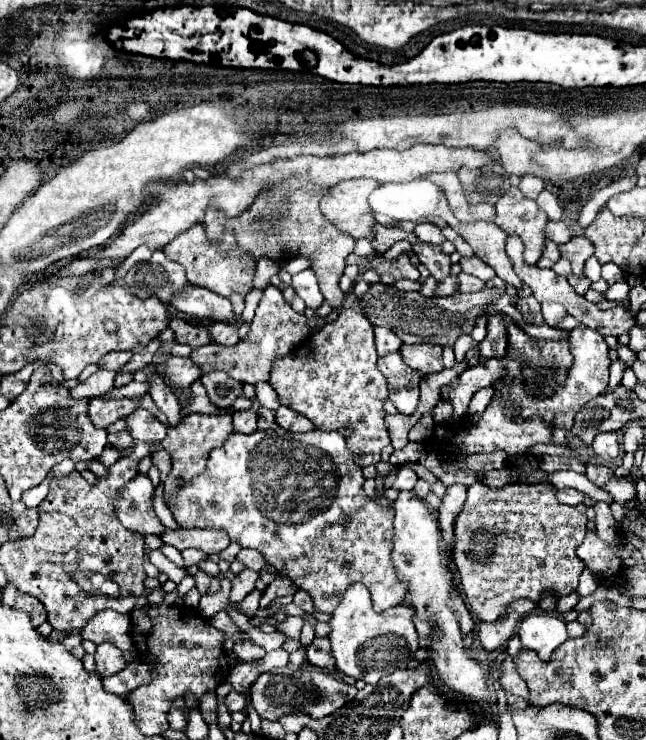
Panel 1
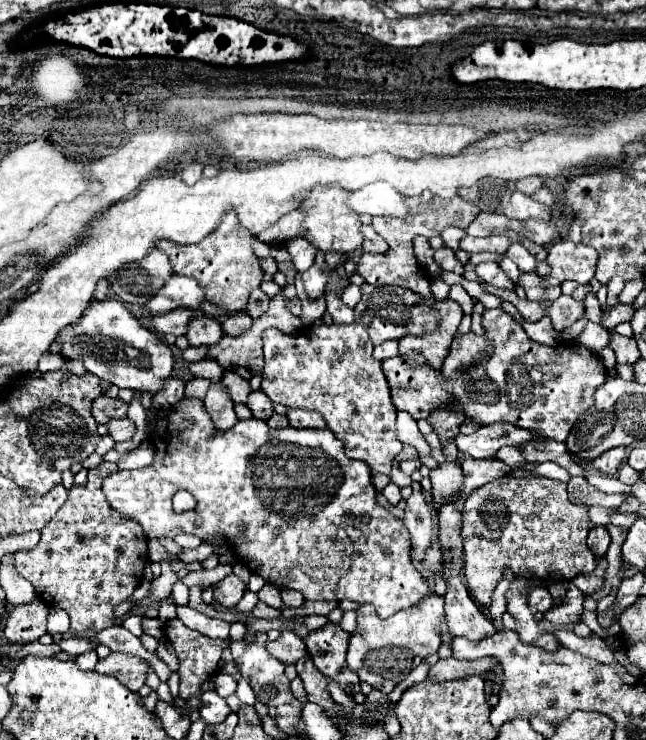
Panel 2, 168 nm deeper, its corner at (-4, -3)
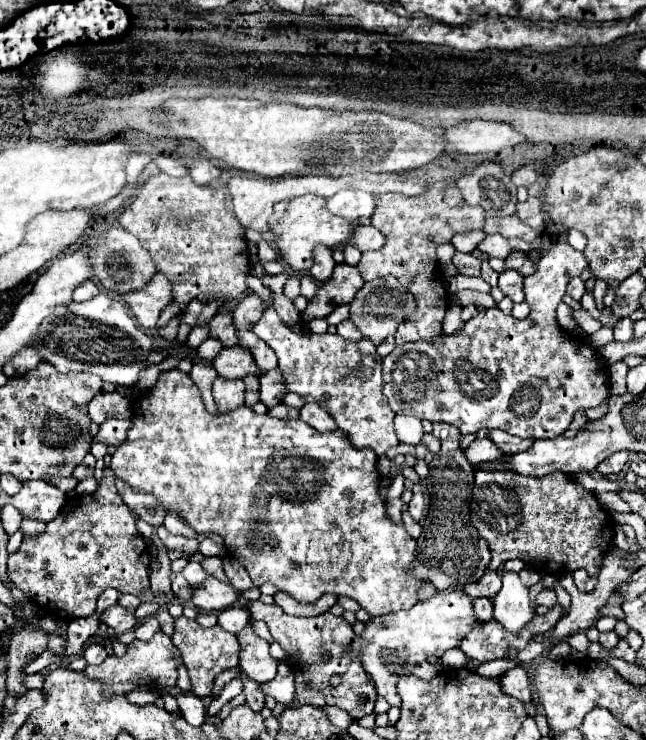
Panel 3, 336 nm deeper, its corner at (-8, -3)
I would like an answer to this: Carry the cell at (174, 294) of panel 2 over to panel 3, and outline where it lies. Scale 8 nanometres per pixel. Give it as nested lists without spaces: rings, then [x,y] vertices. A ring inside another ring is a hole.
[[[158,272],[152,278],[152,282],[144,286],[144,290],[126,294],[122,298],[130,304],[134,316],[142,328],[154,328],[160,318],[160,312],[168,304],[172,304],[172,282],[168,282],[168,278]]]

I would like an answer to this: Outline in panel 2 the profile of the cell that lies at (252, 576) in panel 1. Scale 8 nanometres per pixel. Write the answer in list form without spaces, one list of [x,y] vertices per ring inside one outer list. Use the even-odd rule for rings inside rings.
[[[234,574],[220,580],[214,588],[214,600],[224,608],[234,608],[242,596],[244,596],[244,584]]]

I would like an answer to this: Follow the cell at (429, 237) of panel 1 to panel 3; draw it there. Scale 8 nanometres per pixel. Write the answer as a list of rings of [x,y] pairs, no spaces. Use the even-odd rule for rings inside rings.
[[[472,230],[472,232],[464,232],[464,234],[456,234],[452,238],[452,244],[458,252],[472,252],[484,238],[486,238],[486,234],[482,230]]]

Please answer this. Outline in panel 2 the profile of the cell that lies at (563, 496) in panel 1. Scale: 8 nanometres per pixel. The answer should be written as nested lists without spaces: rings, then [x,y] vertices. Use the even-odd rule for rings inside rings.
[[[574,476],[568,484],[568,498],[574,504],[586,504],[586,506],[610,506],[618,508],[626,500],[626,494],[606,494],[590,486],[584,478]]]

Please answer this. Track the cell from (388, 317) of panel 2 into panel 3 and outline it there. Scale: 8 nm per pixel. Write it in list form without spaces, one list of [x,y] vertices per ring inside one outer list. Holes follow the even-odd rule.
[[[376,278],[372,282],[366,282],[356,298],[350,304],[350,318],[352,322],[356,322],[356,326],[360,328],[360,332],[370,338],[374,344],[384,342],[384,338],[394,336],[396,328],[400,322],[404,322],[412,312],[416,310],[416,300],[412,298],[412,294],[408,290],[400,290],[398,288],[390,288],[386,286],[384,278]]]

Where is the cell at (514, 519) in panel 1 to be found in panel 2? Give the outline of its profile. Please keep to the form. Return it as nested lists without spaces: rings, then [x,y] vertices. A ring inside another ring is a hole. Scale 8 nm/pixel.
[[[504,476],[480,486],[466,498],[462,512],[464,574],[470,594],[482,608],[488,608],[490,596],[496,584],[502,580],[502,572],[506,568],[510,568],[514,576],[522,578],[558,578],[566,582],[580,572],[592,572],[592,568],[596,568],[596,558],[588,548],[586,538],[594,526],[596,524],[588,516],[588,506],[572,504],[566,494],[566,484],[560,480],[550,480],[542,476]]]

